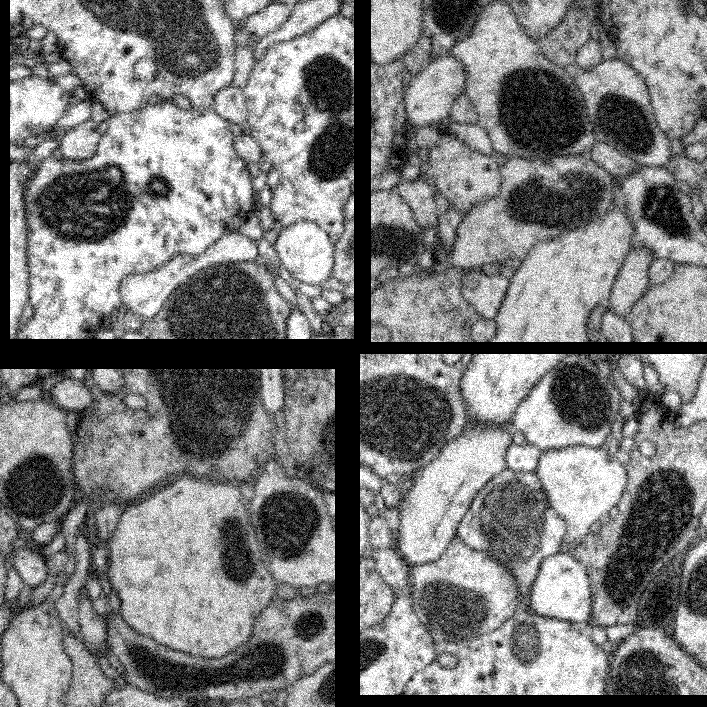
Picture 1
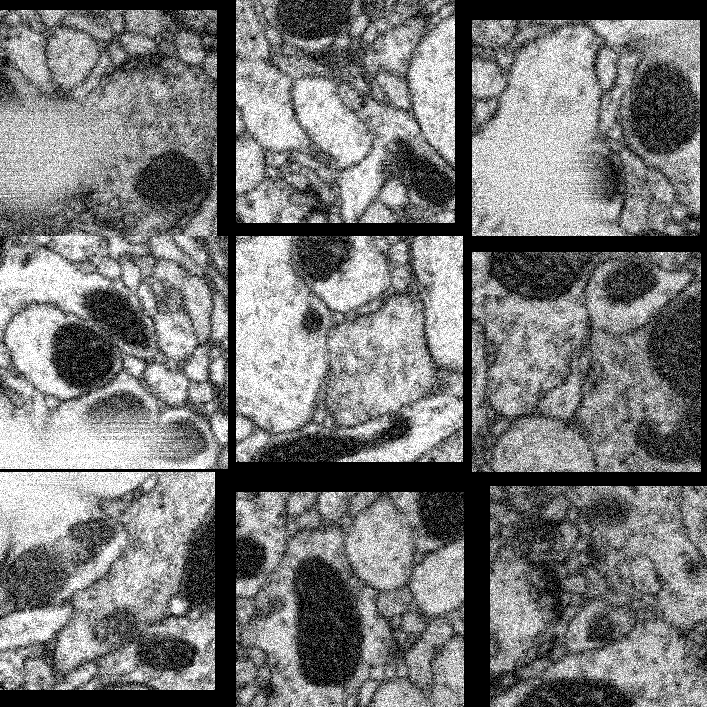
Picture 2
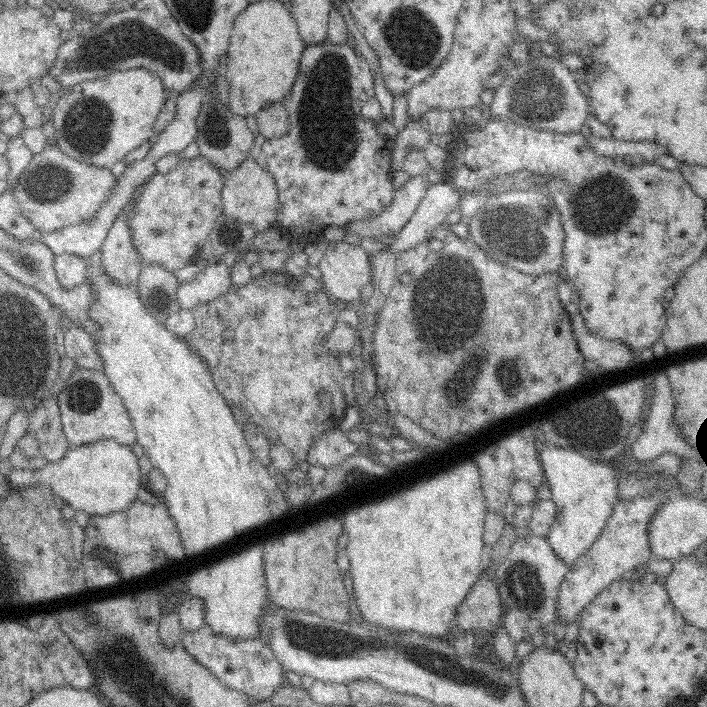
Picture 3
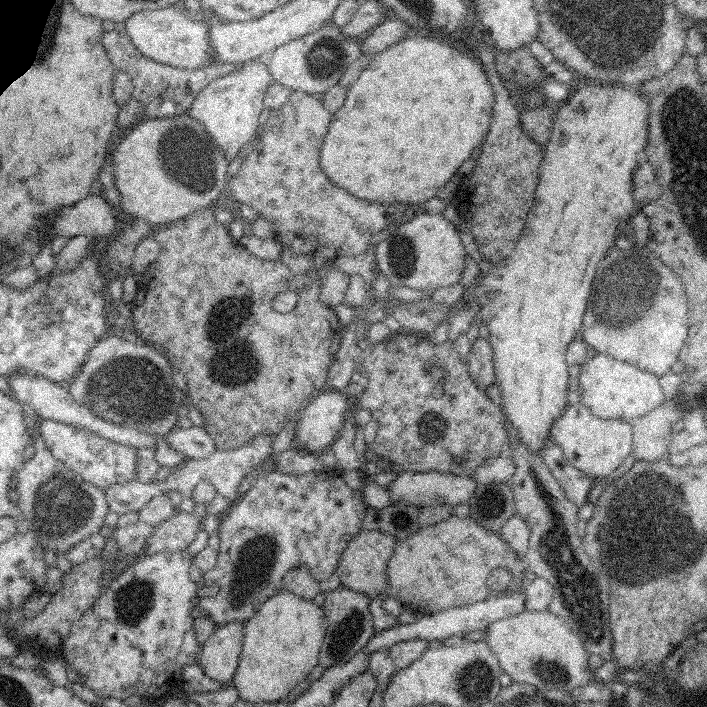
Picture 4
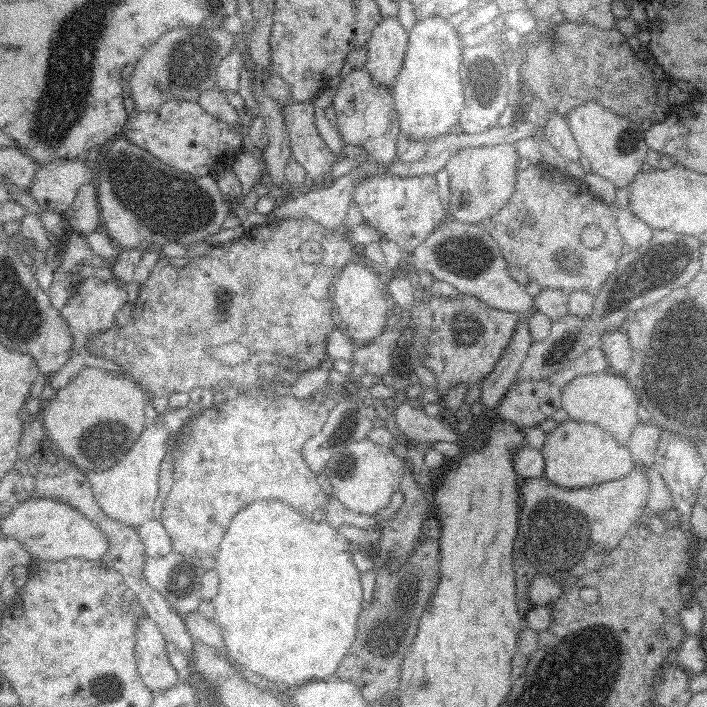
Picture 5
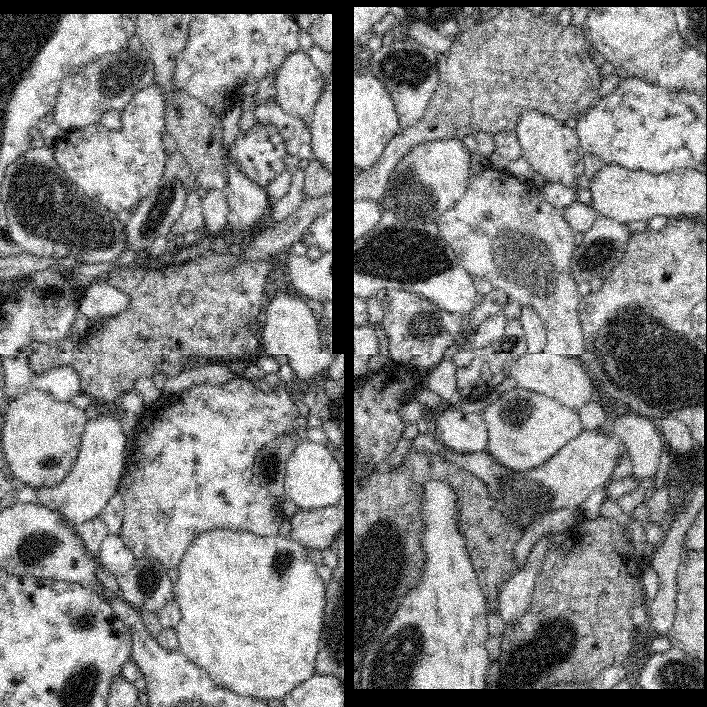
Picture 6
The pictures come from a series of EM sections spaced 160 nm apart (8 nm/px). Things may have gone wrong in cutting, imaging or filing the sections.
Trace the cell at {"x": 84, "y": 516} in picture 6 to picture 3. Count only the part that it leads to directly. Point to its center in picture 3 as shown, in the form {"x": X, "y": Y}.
{"x": 582, "y": 491}

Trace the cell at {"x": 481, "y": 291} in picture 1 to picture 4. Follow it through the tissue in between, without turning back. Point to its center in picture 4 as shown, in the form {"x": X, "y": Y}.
{"x": 419, "y": 490}

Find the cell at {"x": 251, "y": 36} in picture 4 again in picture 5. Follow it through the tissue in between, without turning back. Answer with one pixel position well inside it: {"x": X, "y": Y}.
{"x": 159, "y": 677}

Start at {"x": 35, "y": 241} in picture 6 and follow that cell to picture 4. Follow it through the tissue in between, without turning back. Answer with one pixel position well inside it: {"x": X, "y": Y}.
{"x": 126, "y": 385}

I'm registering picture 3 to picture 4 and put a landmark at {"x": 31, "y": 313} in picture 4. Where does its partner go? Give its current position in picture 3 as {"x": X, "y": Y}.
{"x": 657, "y": 246}

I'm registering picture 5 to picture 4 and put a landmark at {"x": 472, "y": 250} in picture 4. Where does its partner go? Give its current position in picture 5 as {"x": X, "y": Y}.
{"x": 404, "y": 503}

